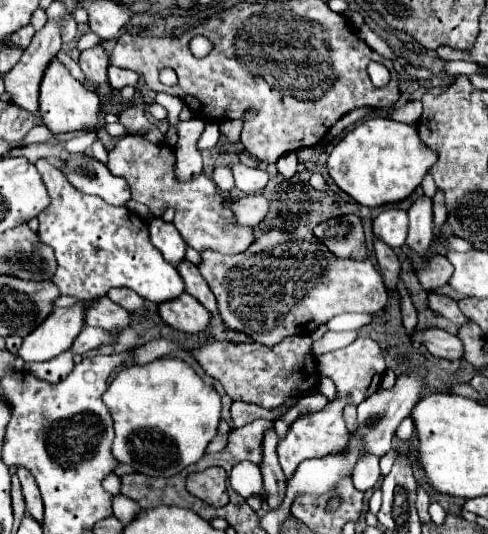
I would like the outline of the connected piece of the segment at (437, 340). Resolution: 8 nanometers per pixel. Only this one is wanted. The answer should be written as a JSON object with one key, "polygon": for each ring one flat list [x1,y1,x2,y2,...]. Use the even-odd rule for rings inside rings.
{"polygon":[[435,328,425,330,425,332,423,330,415,330,411,340,413,342,415,340,425,342,427,350,433,356,445,358,445,360,459,360,459,358,463,358,463,352,465,352,463,350,463,342,457,336,453,336,453,334,445,332,445,330,435,330]]}

